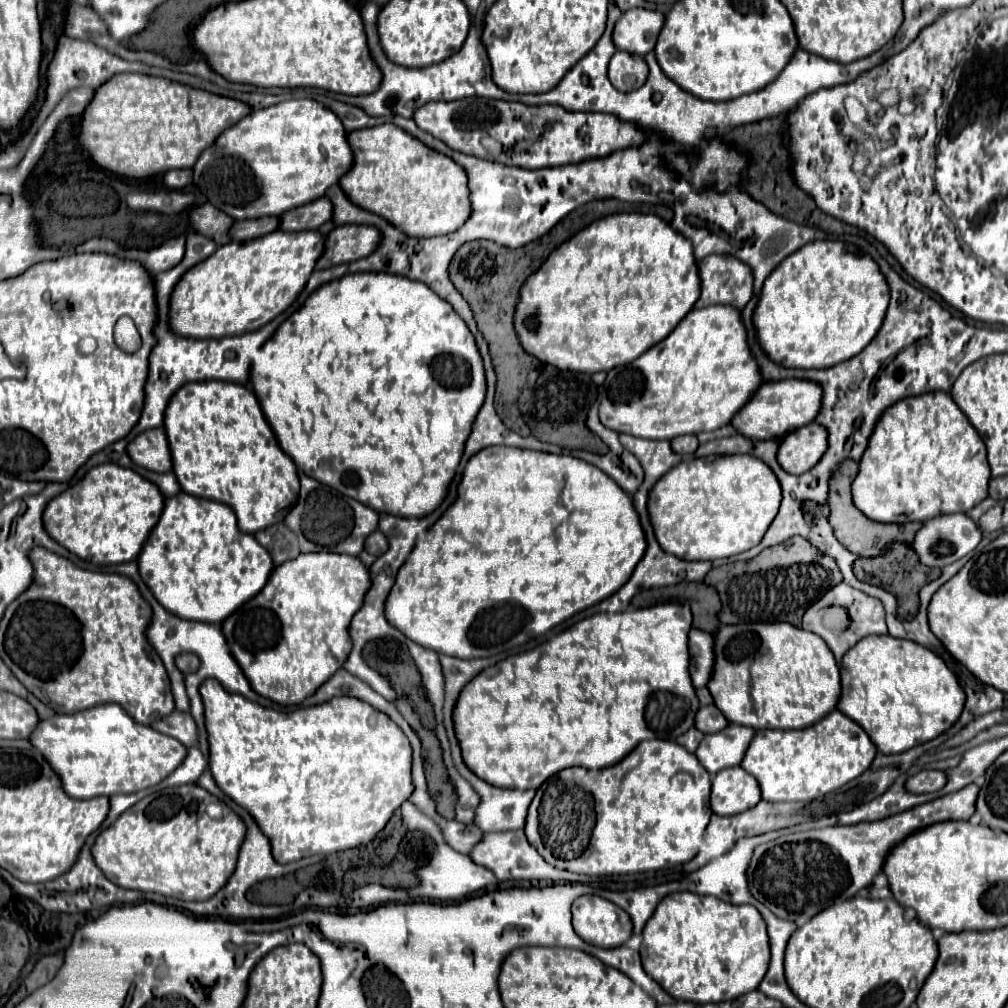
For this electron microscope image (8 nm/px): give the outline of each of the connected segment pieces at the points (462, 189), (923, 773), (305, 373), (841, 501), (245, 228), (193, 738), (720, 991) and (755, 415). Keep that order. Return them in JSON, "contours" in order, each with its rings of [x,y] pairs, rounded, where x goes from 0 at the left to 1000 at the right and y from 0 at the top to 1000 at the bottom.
{"contours":[[[[393,123],[347,131],[345,141],[351,151],[351,165],[337,179],[337,185],[351,202],[377,212],[405,234],[440,234],[460,224],[468,210],[464,175],[444,155],[421,145]]],[[[913,764],[911,768],[903,770],[899,776],[899,782],[907,788],[917,788],[917,786],[931,786],[937,782],[937,766],[935,764]]],[[[349,272],[337,278],[329,278],[317,284],[304,302],[292,310],[274,329],[272,333],[252,351],[248,365],[248,379],[252,391],[258,397],[260,409],[270,423],[278,444],[294,458],[296,466],[329,482],[341,492],[353,494],[369,506],[377,510],[393,510],[393,512],[423,512],[431,508],[438,496],[442,494],[444,482],[452,470],[456,454],[460,450],[460,438],[464,437],[464,427],[468,427],[468,419],[480,401],[482,391],[482,371],[480,359],[472,345],[472,337],[464,327],[462,319],[440,300],[433,290],[425,288],[419,280],[409,280],[401,274],[391,272]]],[[[837,456],[833,466],[827,470],[827,474],[823,476],[823,490],[821,490],[821,502],[823,502],[823,512],[821,516],[825,518],[827,530],[829,534],[847,550],[851,552],[859,552],[859,554],[867,554],[879,548],[879,542],[885,538],[899,538],[905,540],[907,538],[907,530],[913,526],[913,518],[905,518],[905,520],[871,520],[863,514],[859,514],[845,498],[845,478],[851,470],[851,460],[847,456]]],[[[270,214],[270,216],[256,216],[256,218],[232,220],[232,224],[228,228],[228,234],[234,240],[242,240],[242,238],[258,236],[258,234],[274,230],[274,228],[278,228],[278,216]]],[[[173,704],[169,710],[165,710],[163,714],[155,716],[151,720],[161,728],[167,728],[167,730],[179,734],[187,742],[196,740],[196,720],[188,708],[175,708],[175,704]]],[[[669,885],[653,897],[637,927],[635,948],[639,962],[671,992],[692,996],[726,992],[750,982],[762,964],[760,915],[744,897],[728,899],[710,889]]],[[[794,375],[758,379],[744,399],[734,407],[734,411],[730,411],[726,421],[736,433],[746,437],[776,437],[778,431],[784,431],[786,427],[810,417],[810,411],[813,411],[813,391],[815,387],[810,383],[810,379]]]]}

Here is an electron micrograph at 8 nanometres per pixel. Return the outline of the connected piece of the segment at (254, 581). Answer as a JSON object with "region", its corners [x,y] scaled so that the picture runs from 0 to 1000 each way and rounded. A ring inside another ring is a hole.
{"region":[[[179,488],[171,494],[165,494],[159,518],[149,528],[137,552],[137,563],[155,595],[167,607],[177,609],[179,613],[218,619],[222,617],[222,613],[226,613],[226,609],[230,609],[230,605],[238,603],[242,597],[246,597],[246,593],[252,593],[260,585],[260,581],[264,581],[272,565],[272,558],[250,530],[242,530],[236,524],[234,510],[230,510],[228,502]]]}

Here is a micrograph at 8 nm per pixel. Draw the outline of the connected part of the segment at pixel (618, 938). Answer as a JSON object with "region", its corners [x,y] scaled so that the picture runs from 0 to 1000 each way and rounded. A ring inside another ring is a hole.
{"region":[[[575,889],[569,893],[567,919],[579,935],[595,940],[619,938],[627,929],[623,905],[595,889]]]}

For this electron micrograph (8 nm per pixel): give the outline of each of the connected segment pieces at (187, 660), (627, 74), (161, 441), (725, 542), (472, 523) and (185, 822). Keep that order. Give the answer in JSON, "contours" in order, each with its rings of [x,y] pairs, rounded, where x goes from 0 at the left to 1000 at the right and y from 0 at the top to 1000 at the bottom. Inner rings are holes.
{"contours":[[[[179,649],[179,651],[175,651],[175,661],[183,669],[190,669],[198,663],[198,653],[194,649]]],[[[613,50],[605,60],[603,77],[615,91],[633,89],[643,77],[643,63],[637,56]]],[[[151,425],[137,431],[127,440],[127,450],[137,462],[153,468],[171,468],[171,450],[163,425]]],[[[746,450],[728,452],[700,452],[685,458],[675,458],[663,470],[659,470],[643,492],[643,508],[649,522],[649,530],[659,548],[677,556],[710,556],[740,548],[758,534],[762,522],[774,504],[774,478],[760,458]]],[[[506,442],[488,444],[486,448],[484,444],[480,444],[466,454],[460,474],[454,482],[452,498],[438,510],[438,514],[425,528],[417,532],[407,554],[397,563],[393,579],[383,595],[383,613],[407,635],[411,635],[421,643],[429,643],[435,649],[444,649],[452,653],[492,651],[516,639],[522,639],[532,631],[542,629],[546,623],[567,613],[571,607],[581,605],[597,597],[599,593],[607,591],[611,585],[615,585],[615,581],[619,581],[619,577],[623,577],[623,569],[627,569],[639,548],[641,548],[641,532],[635,522],[635,514],[627,502],[627,494],[619,490],[619,486],[615,486],[615,482],[611,482],[611,478],[607,478],[607,474],[603,474],[603,470],[599,470],[595,464],[567,452],[554,452]]],[[[183,778],[183,780],[171,780],[159,786],[147,788],[137,798],[127,802],[113,815],[111,821],[103,823],[97,829],[91,841],[91,849],[97,861],[103,865],[103,869],[107,869],[109,875],[121,881],[155,885],[155,887],[177,891],[177,893],[206,893],[218,881],[222,881],[228,869],[232,867],[242,829],[244,829],[244,819],[234,806],[230,806],[222,796],[218,796],[214,790],[210,790],[196,778]],[[208,796],[216,796],[220,800],[222,804],[220,812],[212,813],[204,808],[204,800]]]]}

